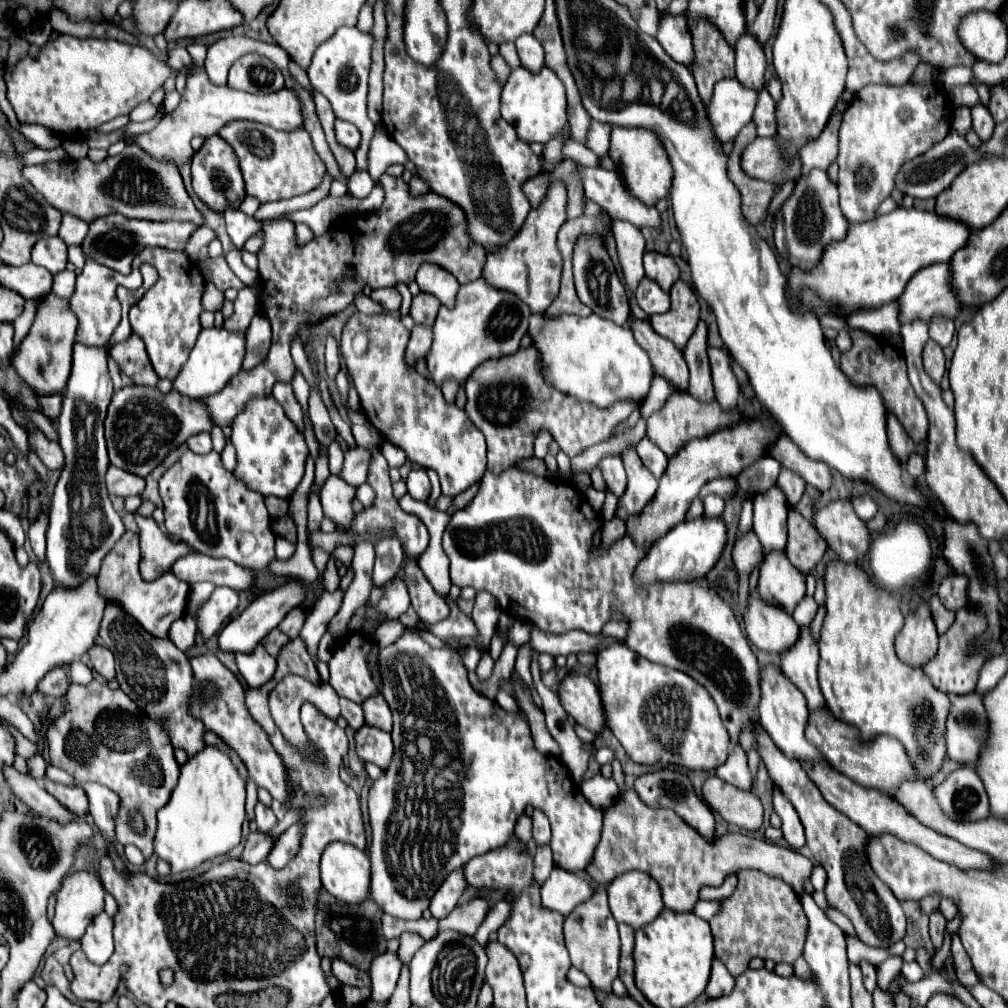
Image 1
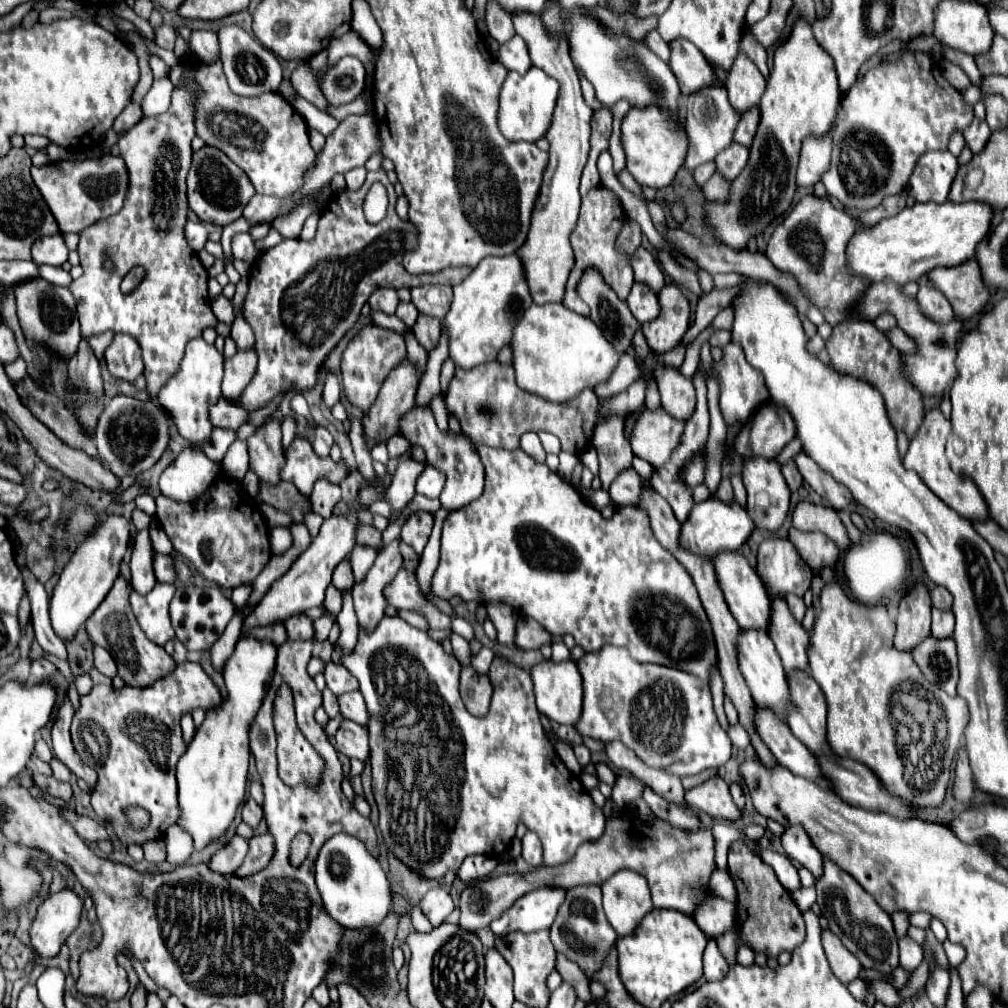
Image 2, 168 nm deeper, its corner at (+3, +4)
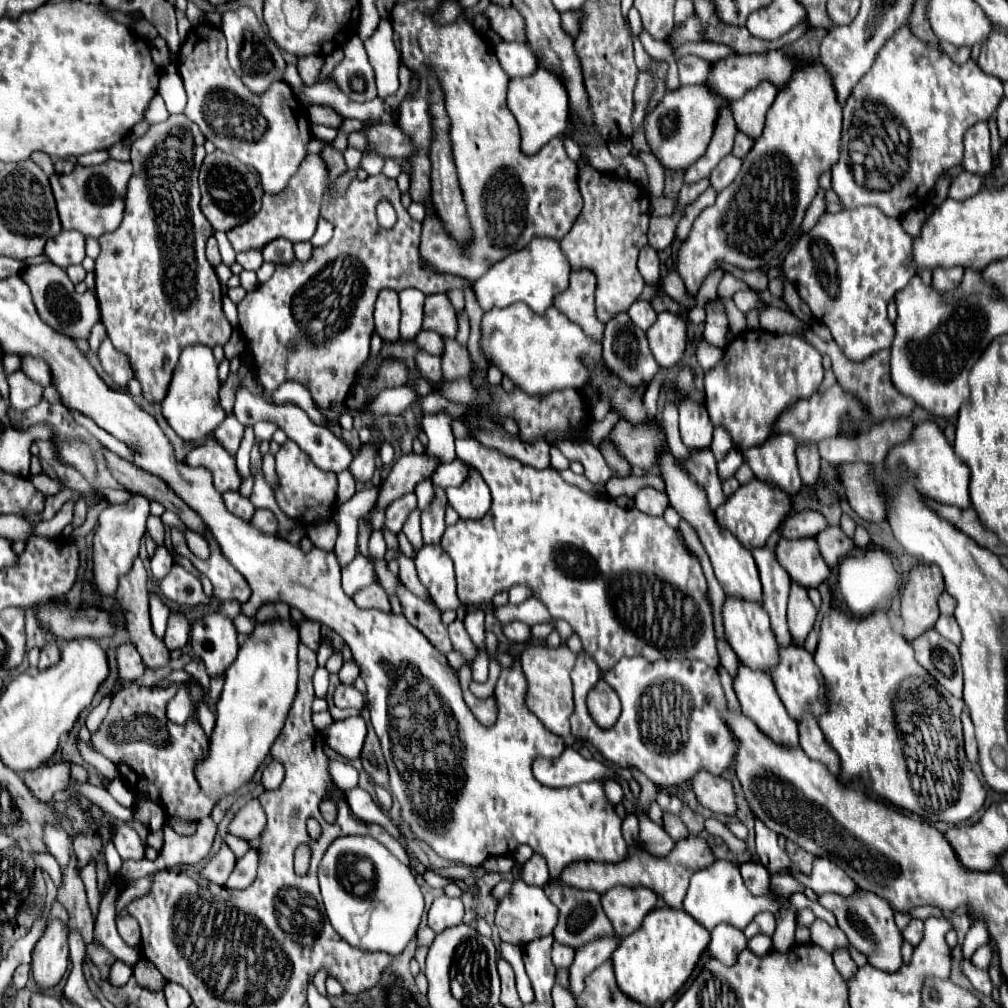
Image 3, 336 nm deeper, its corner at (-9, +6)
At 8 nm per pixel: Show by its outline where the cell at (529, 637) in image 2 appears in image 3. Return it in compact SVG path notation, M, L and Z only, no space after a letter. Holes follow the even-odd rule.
M508 622L508 624L502 624L502 634L512 640L512 642L518 642L518 644L524 644L532 634L530 634L530 628L524 624L524 622Z

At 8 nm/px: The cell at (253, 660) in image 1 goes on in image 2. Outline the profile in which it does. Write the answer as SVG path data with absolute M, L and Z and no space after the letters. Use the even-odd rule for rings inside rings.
M242 636L236 642L232 656L224 666L226 680L226 702L210 712L206 720L196 730L194 740L188 744L184 756L178 762L178 808L180 816L176 826L188 832L194 840L194 850L204 850L210 842L222 838L244 800L246 794L246 774L250 758L250 740L248 728L254 720L270 674L274 672L276 646L270 642L260 642L252 636Z

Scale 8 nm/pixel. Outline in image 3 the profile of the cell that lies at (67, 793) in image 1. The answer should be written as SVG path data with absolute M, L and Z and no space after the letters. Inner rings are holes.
M68 762L42 764L36 770L24 772L22 780L26 782L30 792L40 802L48 802L54 796L54 792L68 788L68 784L70 784L70 764Z

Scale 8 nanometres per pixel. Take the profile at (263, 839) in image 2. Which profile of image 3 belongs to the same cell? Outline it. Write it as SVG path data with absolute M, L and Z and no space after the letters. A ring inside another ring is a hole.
M248 850L234 866L234 872L230 874L230 878L226 880L226 888L230 890L244 890L246 886L250 886L256 878L256 868L258 868L258 852L256 850Z

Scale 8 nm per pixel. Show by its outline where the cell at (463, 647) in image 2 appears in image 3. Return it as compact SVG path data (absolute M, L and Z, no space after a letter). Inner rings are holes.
M400 584L398 586L398 600L402 604L402 610L404 610L404 616L408 618L408 622L412 626L416 626L432 642L432 646L436 650L440 650L442 654L448 654L452 650L448 630L442 624L441 612L432 598L428 596L428 600L420 600Z

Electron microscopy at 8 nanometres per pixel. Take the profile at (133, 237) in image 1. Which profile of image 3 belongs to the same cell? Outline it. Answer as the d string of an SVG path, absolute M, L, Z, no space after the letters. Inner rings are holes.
M212 236L206 244L206 258L210 260L210 264L216 268L222 260L220 260L220 252L218 252L218 244L216 244L216 238Z

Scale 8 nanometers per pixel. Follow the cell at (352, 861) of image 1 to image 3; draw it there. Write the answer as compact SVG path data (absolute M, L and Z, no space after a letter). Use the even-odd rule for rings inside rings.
M346 836L334 840L318 866L318 884L330 924L350 946L360 948L364 952L386 952L390 956L396 956L416 936L416 930L424 914L424 896L420 892L416 876L410 866L402 864L396 856L390 854L388 848L384 848L374 838ZM348 854L372 860L376 882L370 896L358 898L346 888L342 888L338 870L340 870L340 860Z

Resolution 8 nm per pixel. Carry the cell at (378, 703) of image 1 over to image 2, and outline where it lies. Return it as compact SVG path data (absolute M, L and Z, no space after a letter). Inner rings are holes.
M348 692L338 696L340 702L340 712L344 714L344 718L358 722L362 726L366 726L370 722L370 712L366 712L366 702L362 700L360 692Z

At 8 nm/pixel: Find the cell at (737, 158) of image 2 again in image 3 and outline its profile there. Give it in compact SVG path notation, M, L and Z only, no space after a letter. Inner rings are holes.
M728 154L716 168L714 172L710 174L710 186L716 190L716 192L722 192L726 186L730 186L734 182L734 178L738 176L740 172L740 166L742 166L742 160Z

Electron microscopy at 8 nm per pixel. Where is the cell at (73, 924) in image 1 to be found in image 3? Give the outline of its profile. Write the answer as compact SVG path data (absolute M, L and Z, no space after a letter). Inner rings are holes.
M50 920L46 932L32 950L32 976L42 990L60 984L68 968L68 926Z

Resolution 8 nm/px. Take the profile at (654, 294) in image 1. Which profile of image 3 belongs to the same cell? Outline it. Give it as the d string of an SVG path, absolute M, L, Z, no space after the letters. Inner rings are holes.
M634 302L628 308L628 314L630 314L630 320L634 322L634 326L638 326L644 332L656 322L656 316L658 316L654 312L654 308L650 306L650 302Z

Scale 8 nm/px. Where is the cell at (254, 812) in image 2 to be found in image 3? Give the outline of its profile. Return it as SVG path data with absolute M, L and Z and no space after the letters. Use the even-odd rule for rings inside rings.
M254 798L236 812L234 820L228 826L228 834L234 834L248 842L254 842L262 834L264 826L266 826L264 810L262 810L260 802Z

